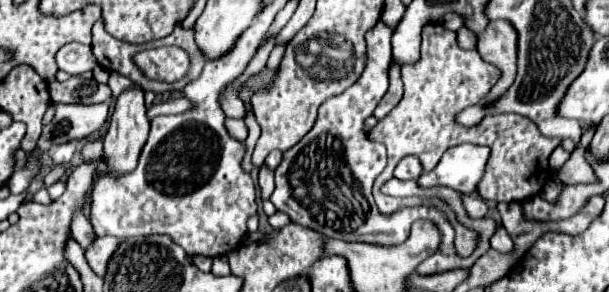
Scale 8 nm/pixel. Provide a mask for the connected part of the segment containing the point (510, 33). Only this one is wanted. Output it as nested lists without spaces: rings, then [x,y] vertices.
[[[490,21],[490,25],[478,35],[478,53],[484,57],[484,61],[502,69],[502,79],[485,97],[488,105],[502,97],[516,77],[518,33],[514,33],[514,27],[510,27],[508,21]]]

